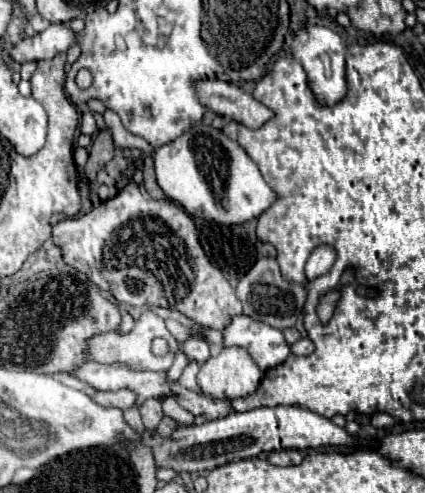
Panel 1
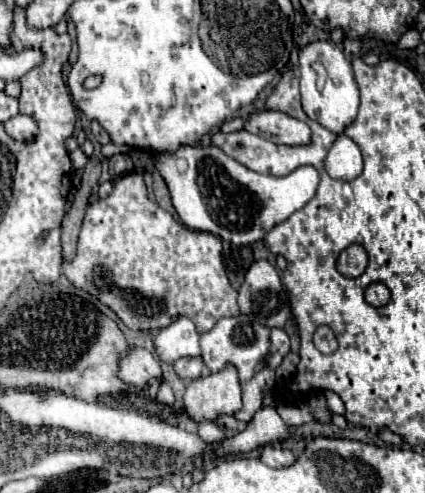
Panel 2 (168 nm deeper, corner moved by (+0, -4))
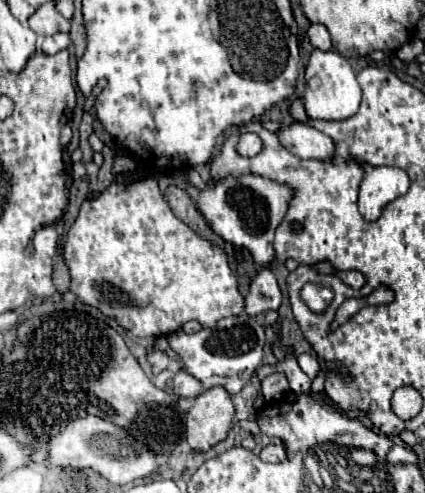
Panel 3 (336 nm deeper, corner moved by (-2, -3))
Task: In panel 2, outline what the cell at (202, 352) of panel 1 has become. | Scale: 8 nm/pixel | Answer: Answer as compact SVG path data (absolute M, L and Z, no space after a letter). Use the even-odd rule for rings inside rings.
M200 356L196 358L180 358L178 362L174 362L174 370L182 380L194 380L200 378L204 372L204 362Z

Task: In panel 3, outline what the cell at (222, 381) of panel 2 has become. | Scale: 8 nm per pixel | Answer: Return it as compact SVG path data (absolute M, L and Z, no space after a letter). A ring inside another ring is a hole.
M212 387L194 399L186 415L186 441L192 451L204 453L224 441L234 423L234 403L224 387Z

